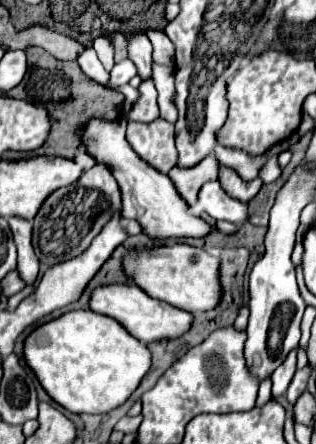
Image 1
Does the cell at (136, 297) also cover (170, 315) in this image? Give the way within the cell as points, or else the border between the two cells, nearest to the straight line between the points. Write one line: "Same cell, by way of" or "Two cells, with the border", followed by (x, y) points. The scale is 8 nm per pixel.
Same cell, by way of (152, 314)

